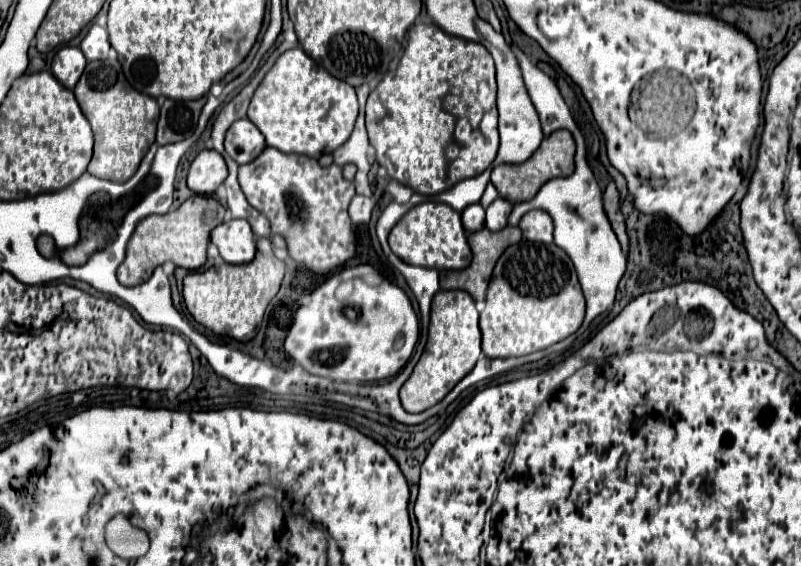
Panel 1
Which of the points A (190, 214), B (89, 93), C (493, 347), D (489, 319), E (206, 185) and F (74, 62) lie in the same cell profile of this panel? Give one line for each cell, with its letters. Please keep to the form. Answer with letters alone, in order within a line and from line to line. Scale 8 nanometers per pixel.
A
B
C D
E
F

